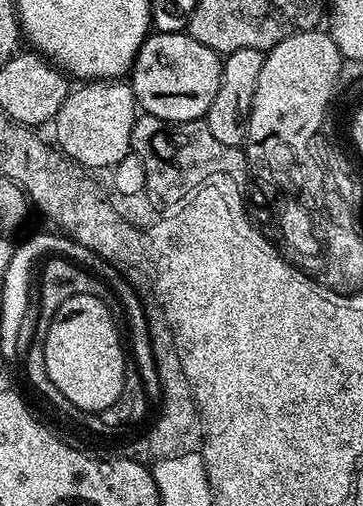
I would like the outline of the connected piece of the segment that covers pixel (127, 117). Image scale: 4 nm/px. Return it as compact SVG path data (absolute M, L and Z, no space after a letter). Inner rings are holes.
M122 79L87 81L79 86L71 88L52 122L58 136L57 148L87 171L113 170L132 151L132 127L140 115L140 106L129 84Z

